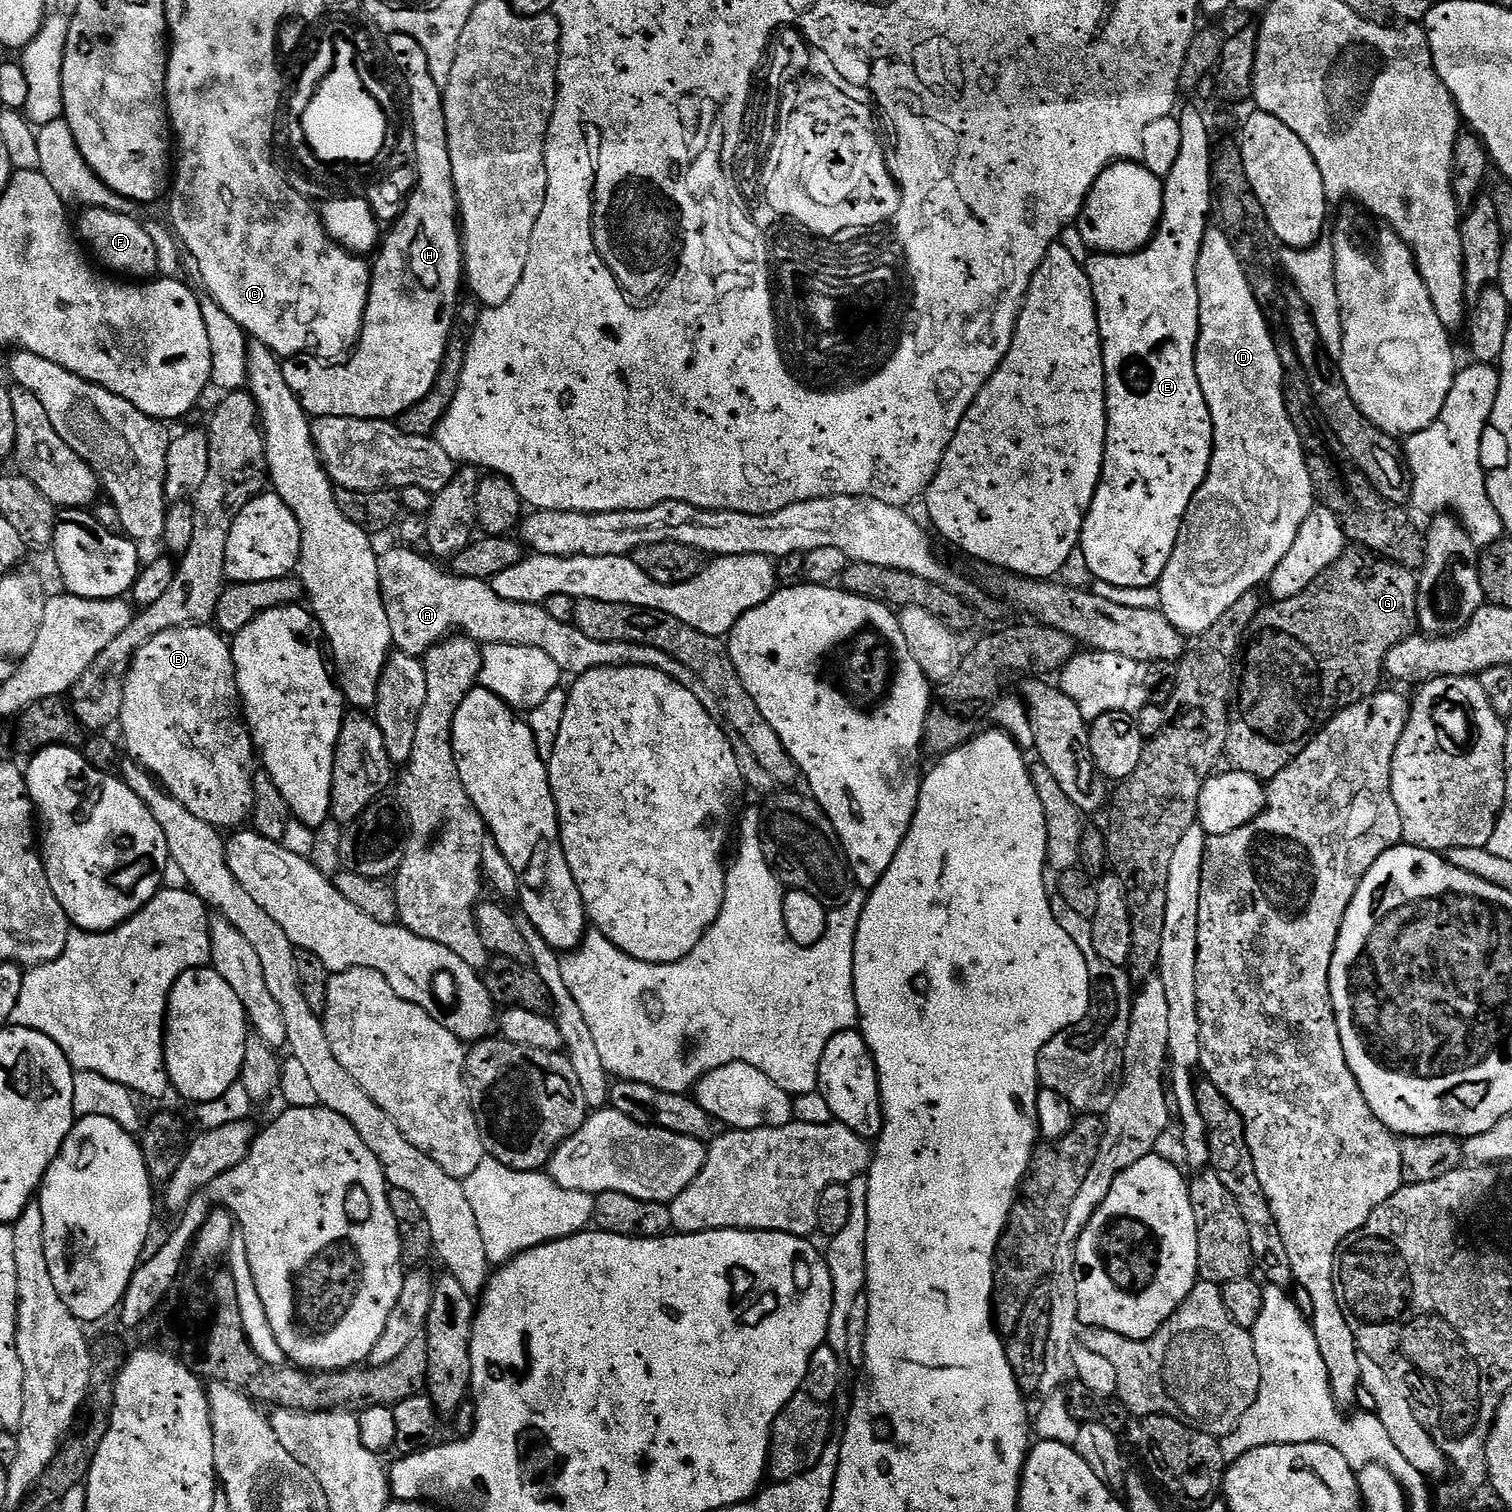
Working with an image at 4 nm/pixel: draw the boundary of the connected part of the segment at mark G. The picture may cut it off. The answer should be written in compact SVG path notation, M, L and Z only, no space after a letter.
M1352 546L1342 553L1338 562L1334 562L1331 568L1326 569L1305 592L1294 598L1269 603L1269 608L1268 605L1261 607L1260 613L1252 619L1252 624L1248 627L1247 644L1242 652L1242 667L1238 672L1238 699L1235 701L1234 711L1230 716L1228 737L1224 747L1223 759L1228 760L1227 767L1231 771L1250 774L1261 782L1271 782L1279 772L1286 770L1286 766L1290 766L1290 762L1294 762L1294 758L1298 758L1298 754L1302 754L1300 746L1308 745L1306 736L1315 737L1316 733L1329 720L1333 720L1339 712L1345 712L1351 704L1356 704L1364 697L1373 696L1375 692L1381 691L1380 676L1382 680L1385 675L1384 659L1386 654L1394 646L1402 643L1406 637L1413 635L1418 624L1416 618L1417 579L1417 573L1413 569L1406 568L1402 564L1396 564L1393 560L1385 560L1383 556L1369 552L1366 548Z

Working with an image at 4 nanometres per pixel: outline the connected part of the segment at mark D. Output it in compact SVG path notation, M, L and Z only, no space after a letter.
M1220 226L1209 227L1208 233L1202 238L1202 250L1198 254L1196 263L1196 277L1198 278L1198 306L1200 307L1200 333L1196 343L1196 369L1198 370L1198 382L1202 386L1202 394L1206 398L1206 406L1210 410L1212 419L1212 457L1206 478L1202 486L1194 494L1190 506L1184 515L1184 521L1178 534L1178 542L1174 546L1174 554L1170 554L1170 562L1166 562L1166 570L1162 574L1158 591L1160 591L1160 604L1163 614L1170 618L1170 622L1188 638L1199 638L1238 598L1242 598L1247 592L1259 589L1274 574L1278 562L1290 554L1290 546L1294 546L1294 538L1298 538L1298 530L1302 530L1302 522L1312 513L1318 497L1312 489L1310 482L1310 470L1306 466L1304 447L1298 438L1298 430L1294 430L1294 422L1286 410L1284 401L1284 377L1286 364L1280 361L1280 352L1272 341L1272 332L1268 329L1269 317L1266 315L1260 303L1256 300L1256 293L1252 291L1252 284L1248 281L1248 272L1244 264L1238 258L1238 254L1232 245L1232 239L1227 231Z

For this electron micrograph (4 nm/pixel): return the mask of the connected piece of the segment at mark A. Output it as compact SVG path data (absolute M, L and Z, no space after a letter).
M412 546L399 547L388 548L379 553L378 574L380 593L386 606L386 614L390 618L392 643L401 652L420 658L449 636L463 634L484 646L513 644L537 648L550 654L550 658L558 662L561 673L564 674L622 666L646 666L662 670L662 674L666 674L671 680L679 680L681 684L691 686L692 693L699 700L709 699L708 691L703 684L697 682L695 673L684 668L678 658L666 654L666 650L630 642L598 642L594 638L586 638L586 634L582 634L582 630L578 630L575 624L554 619L543 604L510 602L506 598L498 598L489 581L455 574L444 576L443 570L436 565L439 563L423 551L420 553L420 550Z

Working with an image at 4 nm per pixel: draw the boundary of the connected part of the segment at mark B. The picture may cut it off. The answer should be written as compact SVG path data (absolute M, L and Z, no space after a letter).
M215 627L171 628L154 638L150 638L150 642L146 642L146 646L142 646L136 651L136 656L132 659L132 665L126 678L124 697L122 698L122 714L118 721L118 728L124 731L125 741L123 740L123 743L126 745L127 755L141 768L151 772L161 785L166 786L167 791L175 800L182 802L182 806L186 806L186 810L190 810L190 814L194 814L196 818L202 818L202 822L210 822L221 830L236 830L243 825L240 823L247 816L249 819L255 813L254 769L258 764L258 756L254 751L252 733L248 730L242 711L242 701L238 690L238 682L236 681L236 667L232 661L232 646Z

